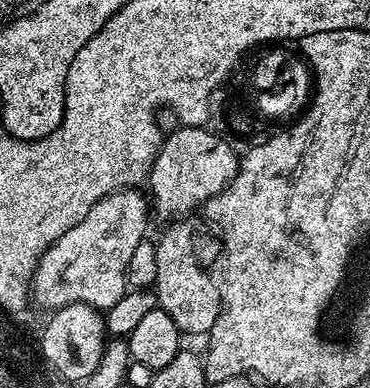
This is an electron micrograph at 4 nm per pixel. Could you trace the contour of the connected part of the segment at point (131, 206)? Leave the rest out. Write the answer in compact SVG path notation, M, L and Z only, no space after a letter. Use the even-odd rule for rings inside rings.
M120 190L102 196L98 202L51 247L35 268L33 300L46 310L70 304L87 304L106 310L127 295L127 267L133 250L148 235L149 200L139 190Z

